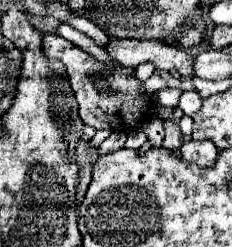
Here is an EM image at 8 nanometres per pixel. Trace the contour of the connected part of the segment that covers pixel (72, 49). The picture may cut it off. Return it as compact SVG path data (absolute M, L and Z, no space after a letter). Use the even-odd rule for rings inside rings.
M44 34L44 54L48 58L56 58L64 62L72 90L80 106L80 118L86 126L94 126L96 130L106 128L112 132L114 130L132 132L138 128L142 116L148 112L152 104L152 98L146 98L146 100L138 98L136 90L142 84L132 76L134 72L132 68L118 66L114 72L108 72L104 64L100 64L96 58L92 58L88 52L84 52L76 44L64 40L62 36L50 36L50 34Z

